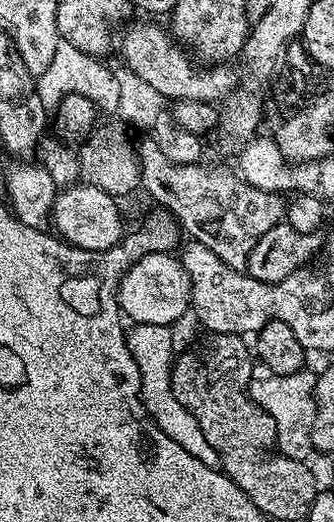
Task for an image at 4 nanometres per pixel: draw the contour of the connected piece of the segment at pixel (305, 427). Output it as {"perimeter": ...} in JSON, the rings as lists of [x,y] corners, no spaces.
{"perimeter":[[[308,369],[295,372],[291,376],[266,373],[265,378],[253,376],[249,382],[249,398],[268,416],[275,420],[277,429],[276,453],[291,460],[305,462],[308,454],[314,453],[311,444],[311,424],[315,424],[315,396],[313,389],[316,377]]]}

